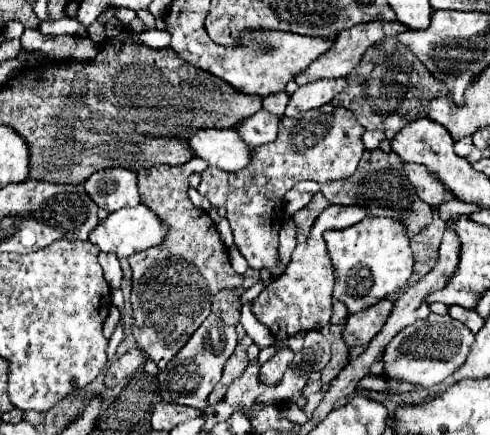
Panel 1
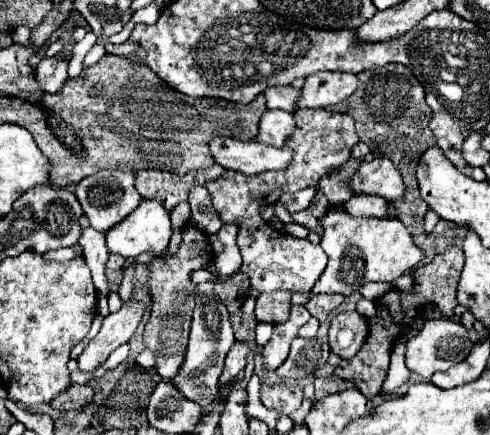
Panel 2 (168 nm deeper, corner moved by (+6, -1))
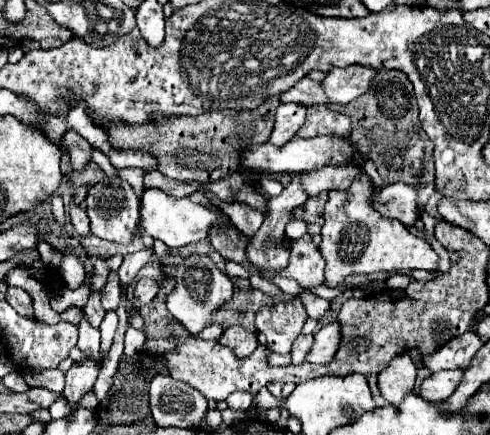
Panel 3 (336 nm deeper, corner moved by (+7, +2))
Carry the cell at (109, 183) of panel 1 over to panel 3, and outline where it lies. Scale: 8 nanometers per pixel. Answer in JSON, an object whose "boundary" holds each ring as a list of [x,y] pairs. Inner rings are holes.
{"boundary":[[[105,177],[99,183],[93,183],[89,187],[87,199],[87,215],[91,219],[91,233],[113,241],[113,243],[129,243],[133,239],[133,233],[137,229],[137,219],[139,219],[139,197],[135,195],[133,187],[119,179],[119,177]]]}

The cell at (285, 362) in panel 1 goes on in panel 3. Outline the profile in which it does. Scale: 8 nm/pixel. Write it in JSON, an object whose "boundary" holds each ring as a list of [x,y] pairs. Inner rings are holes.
{"boundary":[[[289,299],[285,303],[263,307],[257,313],[257,331],[265,333],[267,349],[277,355],[287,355],[293,341],[303,329],[307,319],[305,307],[299,299]]]}

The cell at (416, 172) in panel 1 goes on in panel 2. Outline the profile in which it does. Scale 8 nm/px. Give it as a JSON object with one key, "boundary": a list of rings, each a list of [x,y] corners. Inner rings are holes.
{"boundary":[[[374,158],[372,162],[362,162],[360,168],[350,178],[350,188],[354,196],[382,196],[386,200],[398,200],[404,194],[402,176],[388,158]]]}

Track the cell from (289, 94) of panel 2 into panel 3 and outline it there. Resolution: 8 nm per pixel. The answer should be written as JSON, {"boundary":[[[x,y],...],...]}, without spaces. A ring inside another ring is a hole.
{"boundary":[[[303,77],[297,85],[287,89],[279,97],[281,97],[281,103],[299,103],[305,107],[315,105],[315,103],[323,103],[323,105],[329,103],[325,95],[321,95],[321,85],[317,81],[311,81],[309,77]]]}

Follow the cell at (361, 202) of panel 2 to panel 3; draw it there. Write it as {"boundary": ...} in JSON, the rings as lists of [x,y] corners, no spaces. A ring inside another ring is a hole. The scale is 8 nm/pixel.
{"boundary":[[[393,183],[379,189],[371,205],[381,215],[397,219],[405,227],[413,225],[417,219],[417,193],[411,185],[405,183]]]}

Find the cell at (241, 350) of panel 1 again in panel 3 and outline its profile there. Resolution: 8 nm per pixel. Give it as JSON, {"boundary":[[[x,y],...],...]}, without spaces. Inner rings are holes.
{"boundary":[[[235,325],[235,327],[227,327],[225,333],[221,335],[219,339],[221,345],[229,347],[239,359],[243,357],[249,357],[255,349],[257,349],[257,335],[255,333],[249,333],[247,329],[243,329],[241,325]]]}

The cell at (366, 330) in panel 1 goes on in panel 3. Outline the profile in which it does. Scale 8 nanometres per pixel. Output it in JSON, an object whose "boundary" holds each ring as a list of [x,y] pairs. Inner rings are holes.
{"boundary":[[[331,321],[315,335],[315,343],[307,355],[307,361],[309,363],[331,363],[339,345],[341,345],[341,323]]]}

